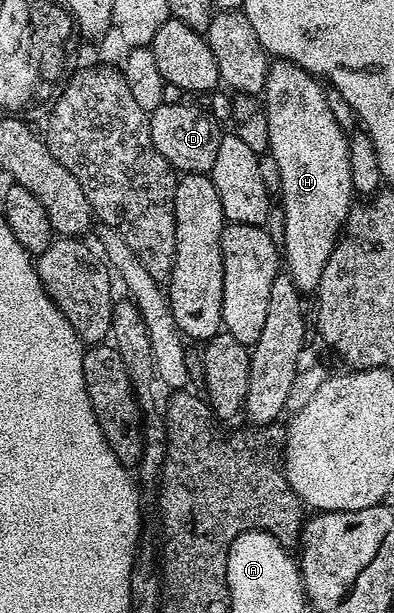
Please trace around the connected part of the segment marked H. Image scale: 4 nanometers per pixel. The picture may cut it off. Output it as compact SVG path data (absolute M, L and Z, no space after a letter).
M275 61L268 66L267 80L261 92L261 102L268 117L269 153L277 161L278 172L281 173L278 191L283 197L281 206L284 211L281 251L285 256L286 274L291 276L295 288L301 293L314 292L318 288L325 261L329 261L329 253L333 253L335 242L339 240L347 215L353 206L348 136L329 109L324 88L324 84L316 76L295 63Z

